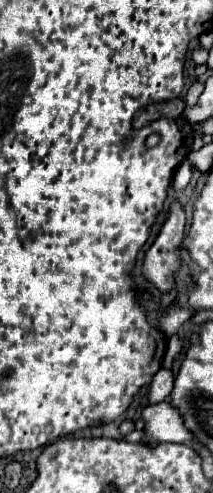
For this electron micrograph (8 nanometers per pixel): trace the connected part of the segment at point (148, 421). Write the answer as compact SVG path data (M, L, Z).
M160 402L144 408L144 432L142 442L158 444L161 442L184 444L192 438L185 427L182 416L170 402Z

